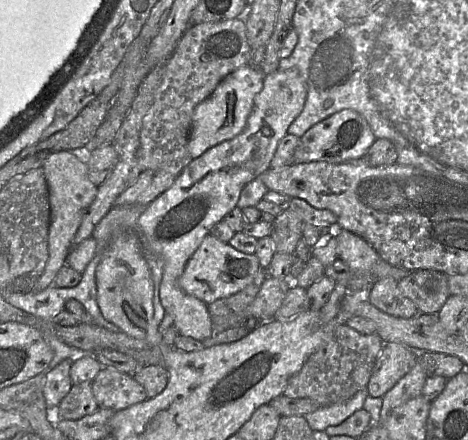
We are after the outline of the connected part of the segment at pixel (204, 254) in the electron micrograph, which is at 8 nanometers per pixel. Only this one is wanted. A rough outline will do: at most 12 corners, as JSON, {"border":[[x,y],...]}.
{"border":[[207,235],[178,284],[208,305],[245,289],[260,269]]}

